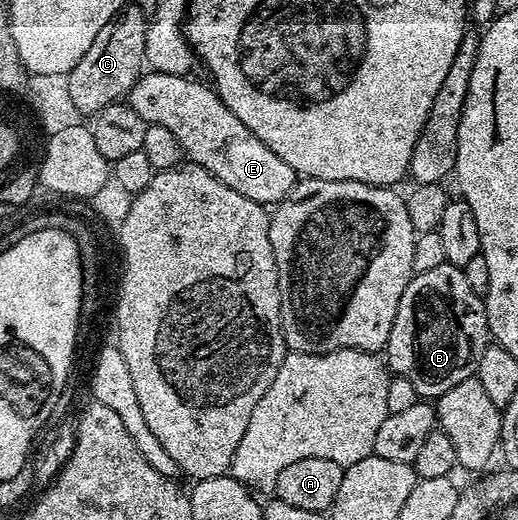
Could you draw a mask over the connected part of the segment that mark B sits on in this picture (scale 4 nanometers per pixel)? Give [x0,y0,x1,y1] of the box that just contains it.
[384,263,489,398]

